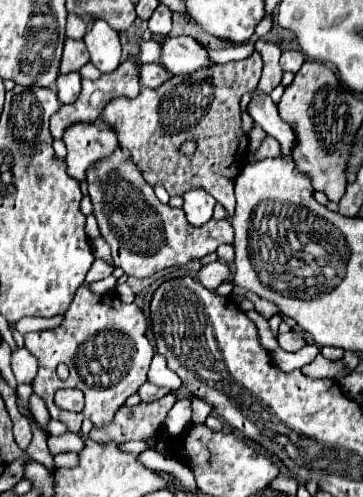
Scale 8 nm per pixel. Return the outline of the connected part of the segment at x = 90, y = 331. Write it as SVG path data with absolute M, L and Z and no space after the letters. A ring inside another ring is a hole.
M85 283L77 291L83 293L83 299L71 303L65 321L57 329L25 335L25 347L39 359L39 373L31 387L45 401L51 419L65 423L73 433L79 433L83 419L89 419L95 427L107 427L125 399L147 381L147 369L155 355L145 335L147 321L135 303L127 305L115 293L95 295ZM59 363L69 365L71 375L67 381L61 381L55 373ZM61 387L77 387L85 393L85 409L81 413L63 411L53 403L53 393Z

